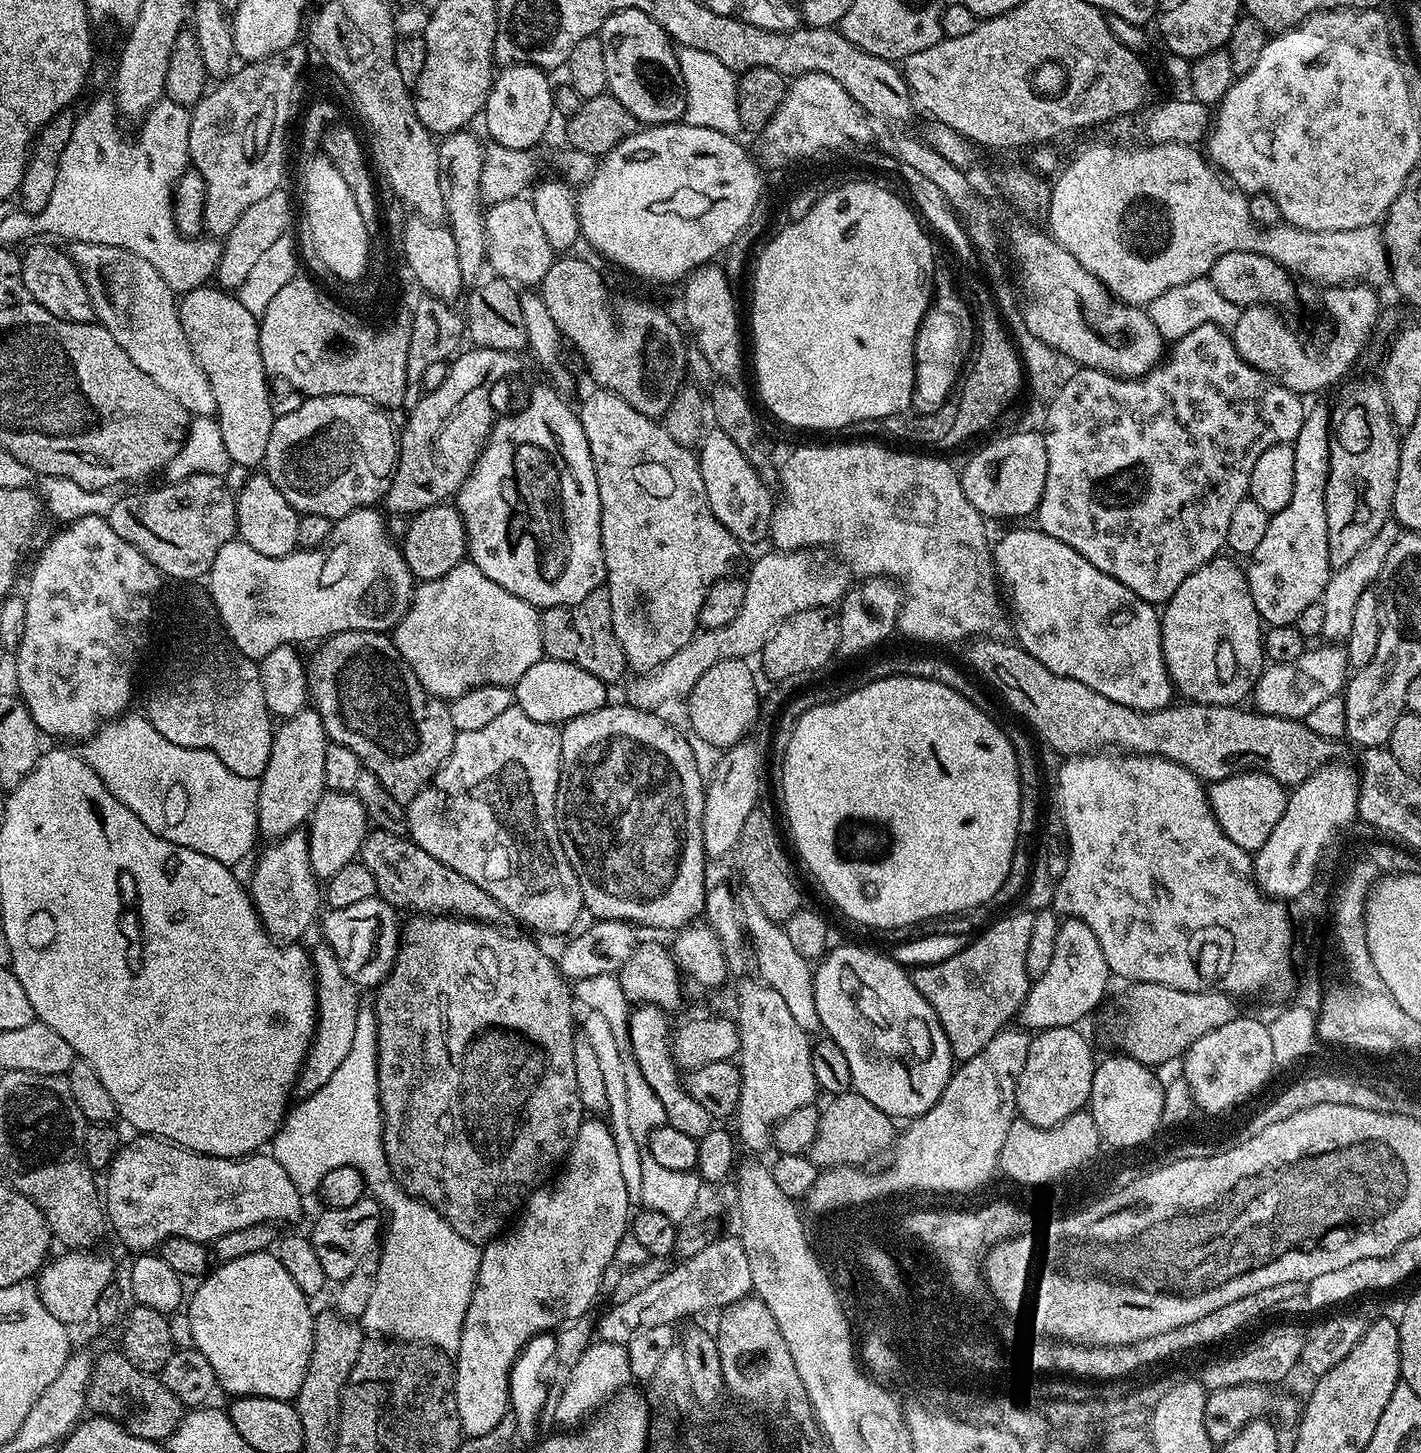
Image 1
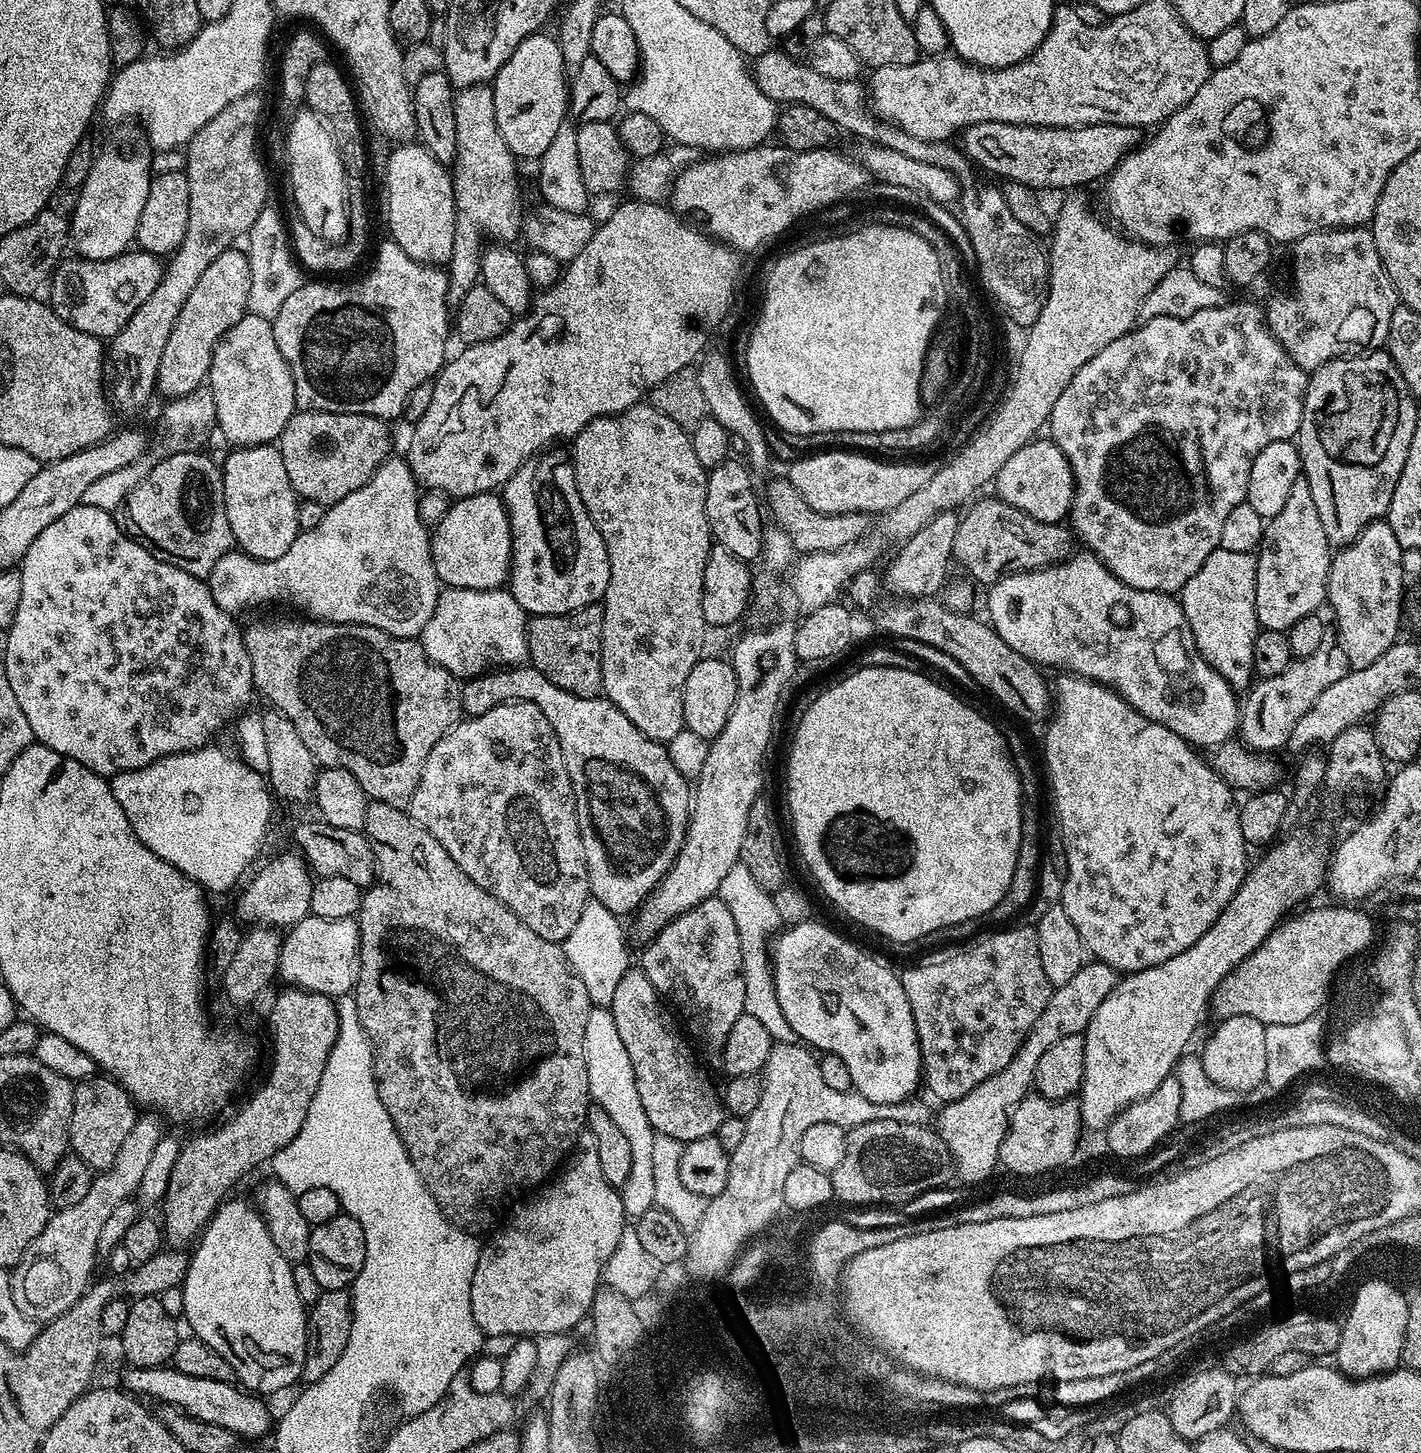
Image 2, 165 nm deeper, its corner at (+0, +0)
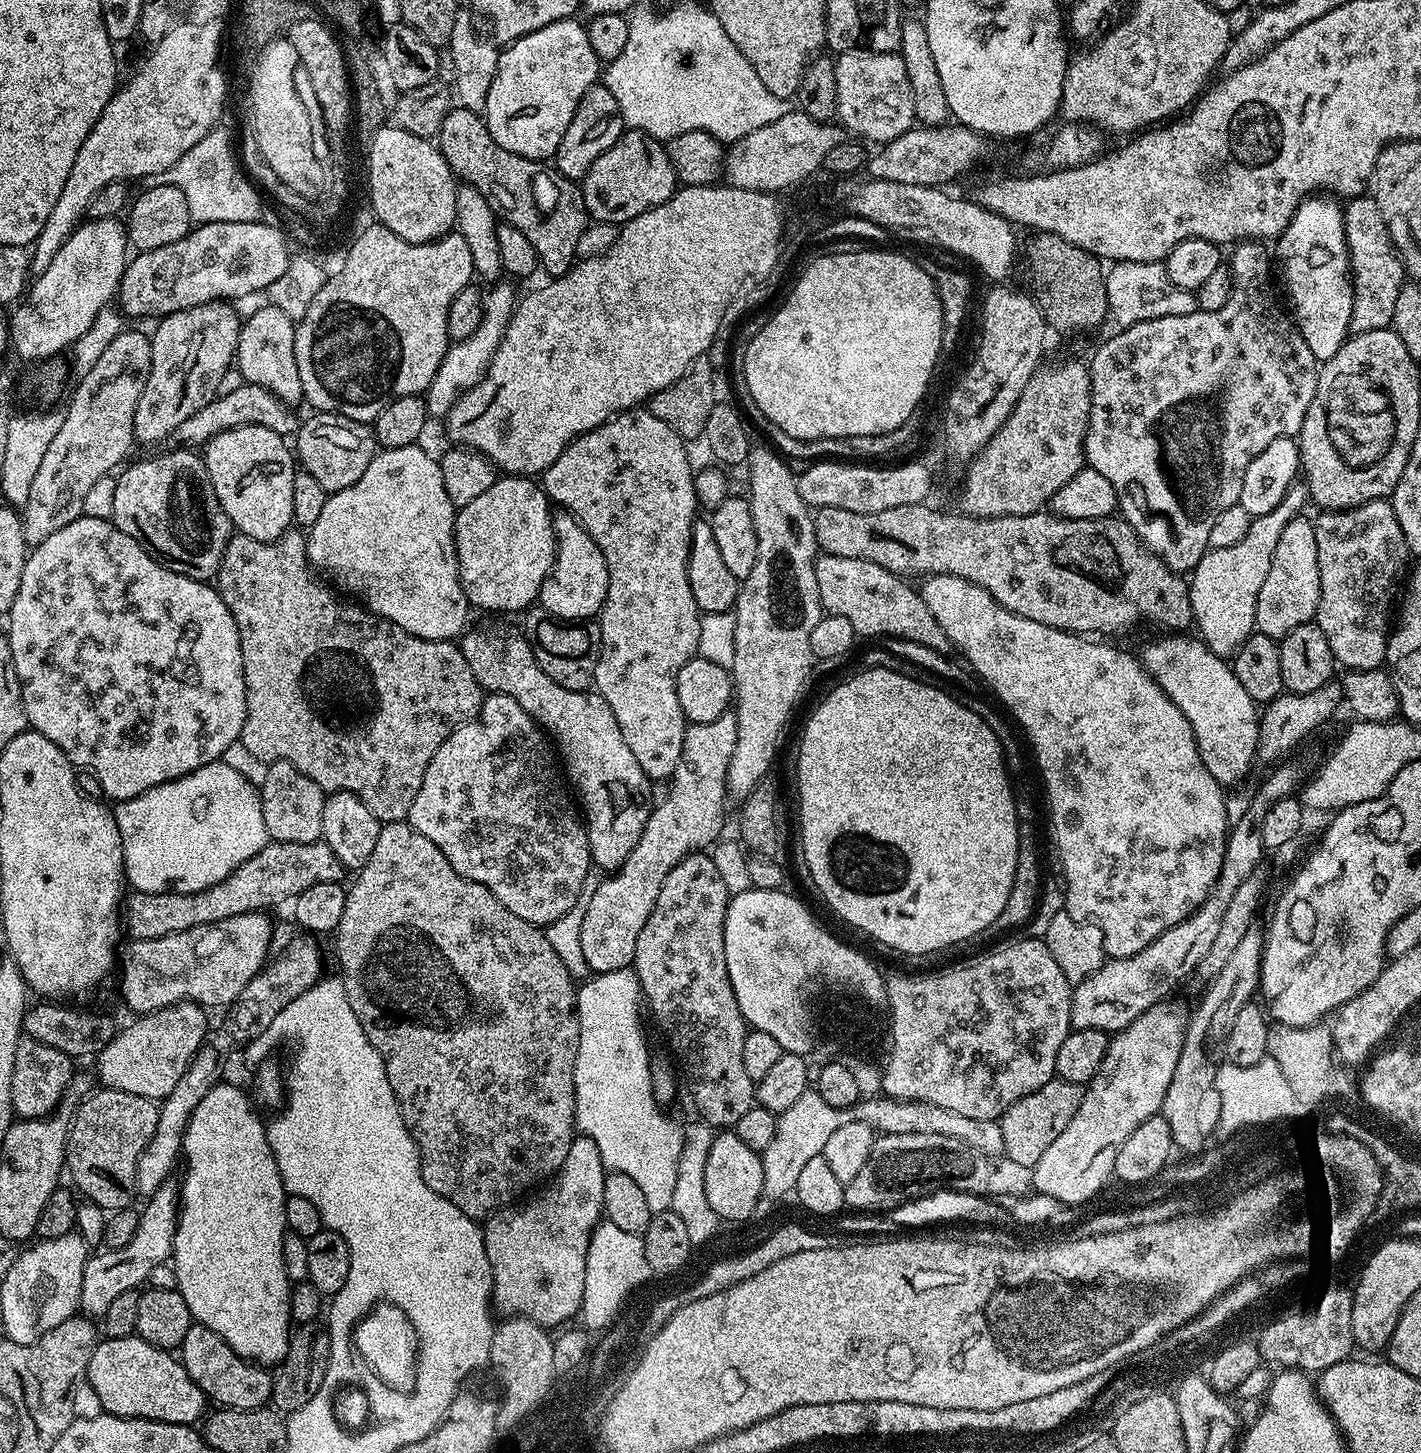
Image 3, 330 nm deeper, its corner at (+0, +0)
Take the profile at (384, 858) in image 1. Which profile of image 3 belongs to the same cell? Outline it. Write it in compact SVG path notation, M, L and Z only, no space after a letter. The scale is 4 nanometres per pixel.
M272 840L264 845L254 858L250 858L214 886L201 892L181 892L169 890L167 892L138 892L135 890L127 893L122 904L122 924L127 935L132 940L149 940L150 938L166 938L166 934L174 934L182 930L190 930L194 926L222 922L222 918L234 918L238 914L268 910L271 904L280 904L283 900L295 901L302 890L310 886L318 886L318 882L341 883L345 878L344 863L336 857L330 846L315 840L314 842L278 842Z

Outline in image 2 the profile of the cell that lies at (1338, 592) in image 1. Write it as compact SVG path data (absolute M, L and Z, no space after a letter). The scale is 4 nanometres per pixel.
M1326 634L1314 654L1293 659L1282 674L1274 678L1260 678L1247 689L1240 716L1240 738L1252 751L1270 754L1287 745L1288 738L1298 724L1298 719L1310 710L1318 694L1338 682L1349 671L1346 654L1336 643L1335 635Z

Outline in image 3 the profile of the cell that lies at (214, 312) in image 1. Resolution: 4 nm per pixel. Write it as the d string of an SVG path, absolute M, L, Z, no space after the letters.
M270 302L265 308L252 312L241 323L235 367L239 368L245 381L270 390L283 404L296 406L304 400L302 378L298 378L298 362L294 362L294 334L296 324L278 306Z

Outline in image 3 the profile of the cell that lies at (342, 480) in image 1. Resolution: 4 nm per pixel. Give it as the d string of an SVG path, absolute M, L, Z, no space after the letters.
M316 412L308 421L301 423L294 433L294 456L299 467L322 485L330 494L354 486L366 466L376 457L378 445L371 427L363 420L351 420L333 412Z

